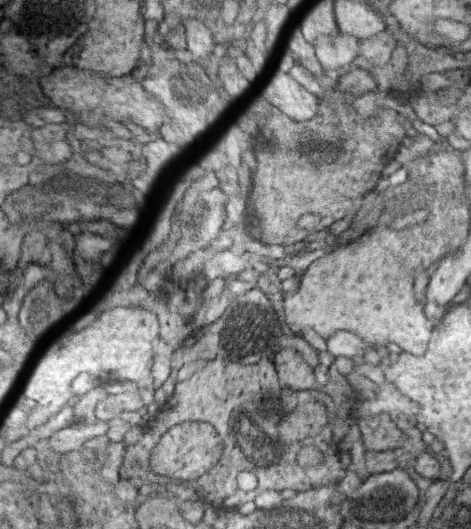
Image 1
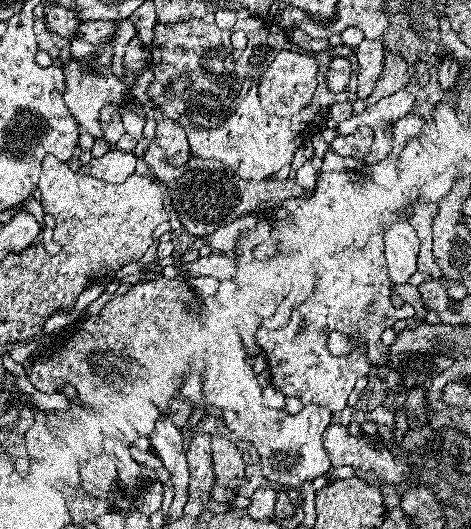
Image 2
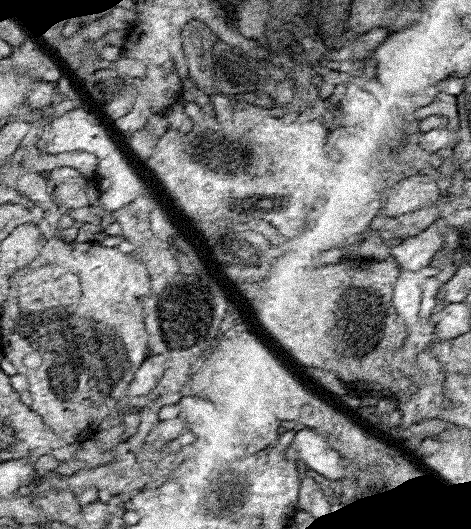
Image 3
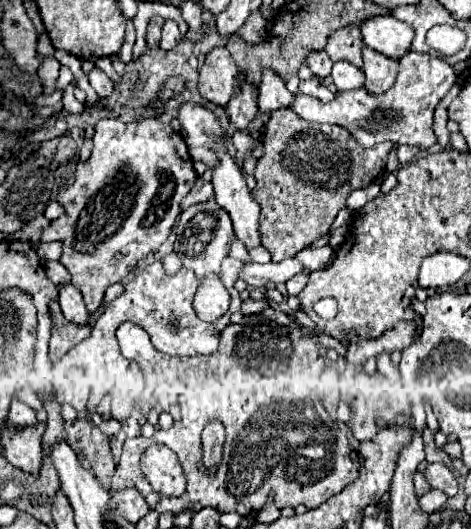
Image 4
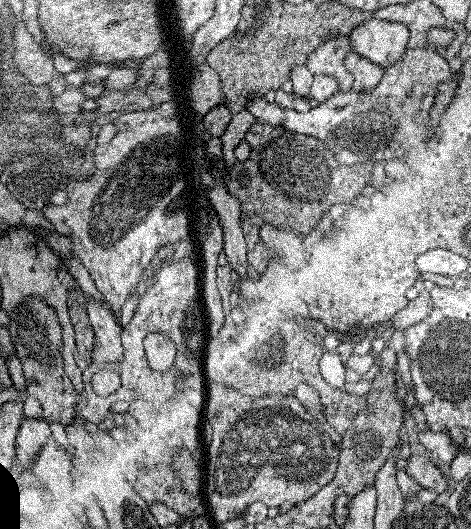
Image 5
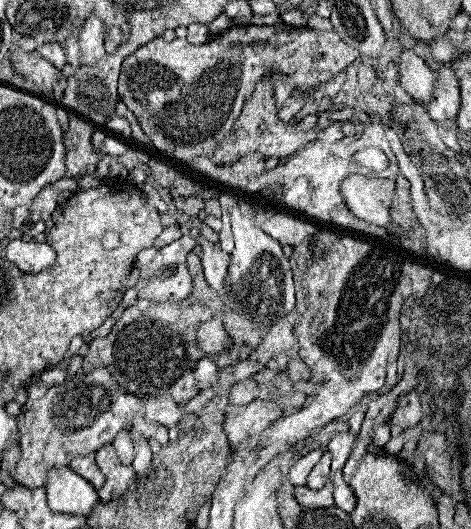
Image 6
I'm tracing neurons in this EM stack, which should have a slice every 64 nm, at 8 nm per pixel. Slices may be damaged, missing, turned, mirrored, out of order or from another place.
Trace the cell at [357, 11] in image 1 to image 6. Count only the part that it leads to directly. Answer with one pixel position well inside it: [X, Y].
[67, 492]

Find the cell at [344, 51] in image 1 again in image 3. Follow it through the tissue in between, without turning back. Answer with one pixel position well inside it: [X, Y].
[455, 320]

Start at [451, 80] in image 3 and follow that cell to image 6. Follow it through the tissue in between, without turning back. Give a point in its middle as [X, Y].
[343, 495]

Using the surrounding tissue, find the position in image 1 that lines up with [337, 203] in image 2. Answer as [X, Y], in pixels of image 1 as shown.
[128, 354]

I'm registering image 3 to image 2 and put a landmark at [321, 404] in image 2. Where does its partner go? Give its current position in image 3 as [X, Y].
[326, 146]

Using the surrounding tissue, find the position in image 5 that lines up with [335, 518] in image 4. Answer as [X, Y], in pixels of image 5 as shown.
[320, 514]

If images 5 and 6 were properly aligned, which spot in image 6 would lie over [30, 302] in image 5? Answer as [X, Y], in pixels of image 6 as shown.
[454, 225]

